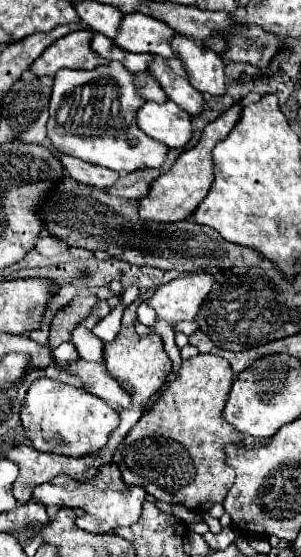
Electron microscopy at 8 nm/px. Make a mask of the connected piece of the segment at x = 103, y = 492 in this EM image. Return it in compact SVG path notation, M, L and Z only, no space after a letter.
M107 463L99 467L97 475L89 481L77 481L69 475L57 475L55 479L39 485L33 489L33 499L43 505L57 505L57 507L73 507L83 509L85 513L75 519L77 527L87 533L111 533L115 527L133 525L141 517L141 505L145 501L145 489L135 485L125 485L121 479L121 471L117 465Z

